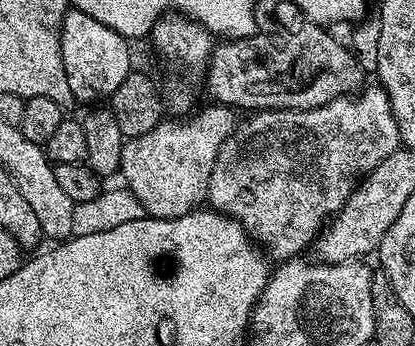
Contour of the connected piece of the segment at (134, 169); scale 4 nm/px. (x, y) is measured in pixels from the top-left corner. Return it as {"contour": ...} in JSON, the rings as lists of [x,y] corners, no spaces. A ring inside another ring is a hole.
{"contour":[[[216,102],[210,103],[210,105],[211,105],[210,108],[203,109],[202,112],[198,114],[198,116],[190,115],[188,118],[185,118],[185,119],[190,118],[190,120],[185,120],[182,122],[182,124],[180,124],[180,122],[177,120],[169,120],[169,118],[165,118],[165,119],[162,119],[160,124],[156,124],[151,130],[147,130],[147,134],[139,134],[138,136],[131,136],[131,137],[128,137],[128,139],[126,139],[125,141],[125,145],[123,146],[123,158],[121,159],[121,166],[119,169],[119,176],[122,176],[122,178],[125,179],[125,180],[122,180],[124,187],[128,188],[129,192],[135,194],[135,196],[139,198],[139,202],[143,207],[145,207],[146,213],[148,213],[148,215],[152,217],[152,219],[154,220],[174,220],[175,218],[179,218],[180,216],[186,216],[186,214],[189,212],[198,211],[198,209],[200,209],[202,205],[204,205],[206,201],[208,201],[209,199],[209,183],[211,182],[211,170],[215,170],[215,162],[219,158],[219,150],[223,146],[223,142],[227,142],[227,138],[230,136],[230,134],[233,133],[233,129],[236,128],[239,123],[239,117],[237,117],[238,113],[234,111],[234,109]]]}

